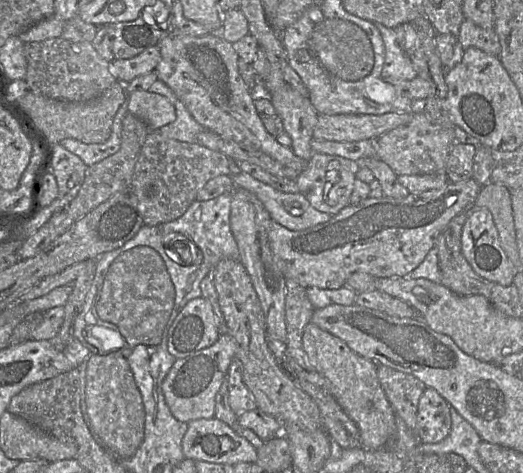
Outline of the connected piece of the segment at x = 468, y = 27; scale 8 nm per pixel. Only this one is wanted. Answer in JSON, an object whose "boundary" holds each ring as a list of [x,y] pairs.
{"boundary":[[[468,19],[461,23],[458,41],[464,50],[476,47],[492,56],[499,56],[501,52],[500,41],[494,28],[479,27]]]}

